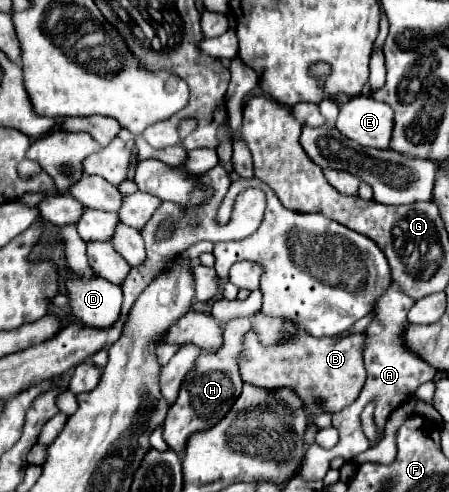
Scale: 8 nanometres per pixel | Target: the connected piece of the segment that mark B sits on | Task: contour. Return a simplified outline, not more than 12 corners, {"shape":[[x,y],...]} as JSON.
{"shape":[[366,332],[262,344],[244,334],[246,384],[292,388],[314,418],[352,404]]}

